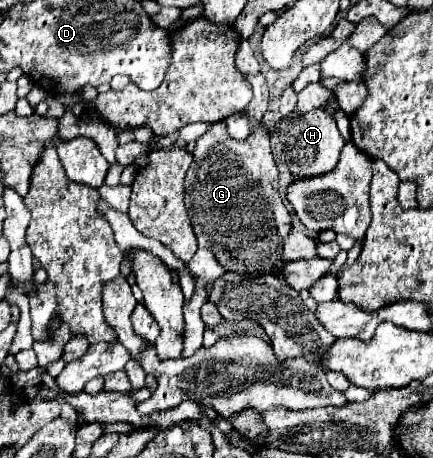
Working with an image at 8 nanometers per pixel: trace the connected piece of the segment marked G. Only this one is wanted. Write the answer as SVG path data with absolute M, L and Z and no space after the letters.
M219 121L197 141L193 151L193 167L185 177L185 207L199 247L213 249L213 253L217 253L217 261L225 265L225 271L281 273L285 267L281 245L291 233L291 217L279 195L279 171L271 155L269 133L261 123L253 125L253 131L245 141L233 141L225 133L225 123Z

